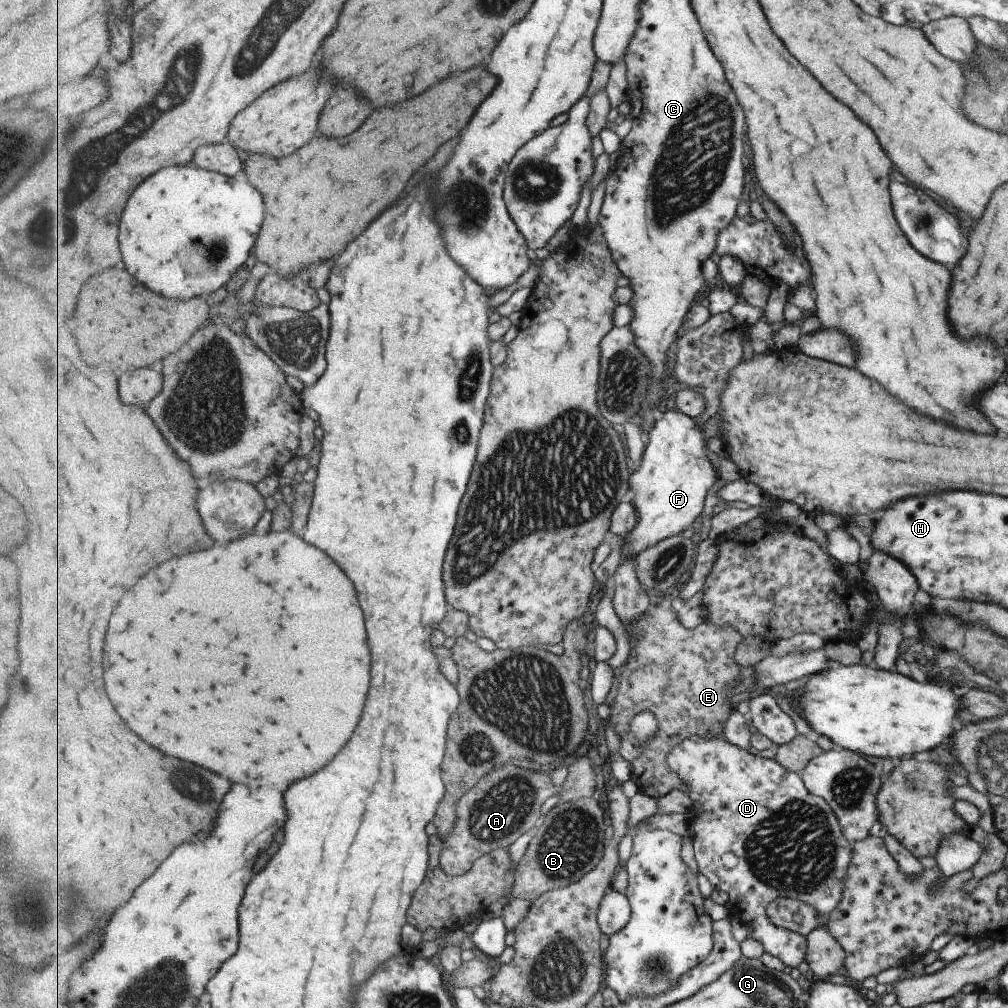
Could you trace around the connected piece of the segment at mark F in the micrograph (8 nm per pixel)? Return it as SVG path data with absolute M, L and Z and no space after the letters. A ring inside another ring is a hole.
M668 410L661 419L655 420L637 472L631 476L631 488L635 492L631 501L639 522L623 538L623 558L637 559L643 550L657 546L666 538L695 532L707 496L720 485L708 453L705 432L691 416Z

